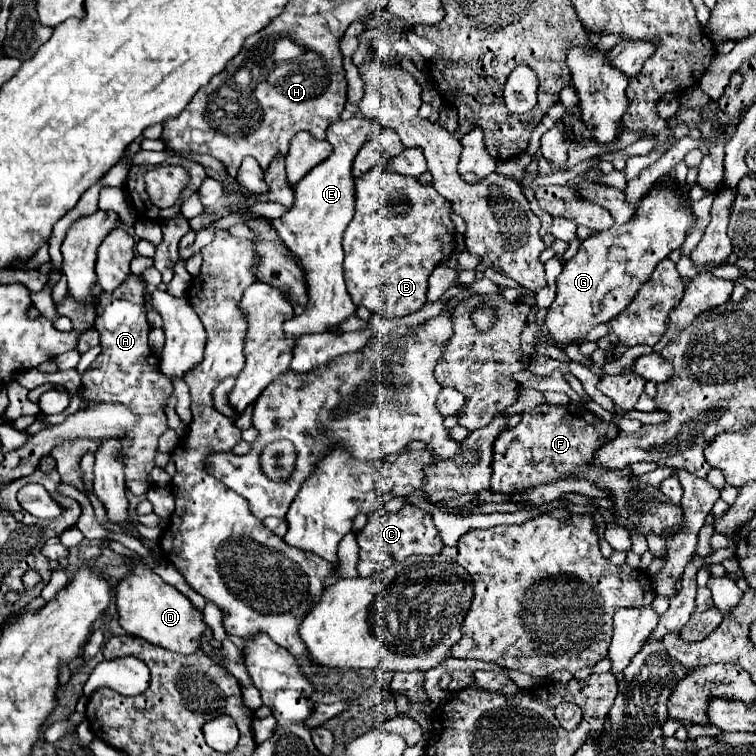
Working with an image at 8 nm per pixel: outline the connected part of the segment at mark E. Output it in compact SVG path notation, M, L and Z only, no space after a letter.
M339 120L327 132L327 142L333 146L333 152L327 160L317 164L297 186L295 202L291 210L273 220L273 228L283 238L283 242L293 252L305 272L307 284L307 306L301 316L283 324L285 336L303 336L331 332L341 334L339 324L355 314L357 306L351 302L343 280L343 248L341 236L347 224L353 218L353 198L355 198L355 180L351 176L351 164L357 156L361 144L367 142L369 134L377 132L377 124L371 120Z

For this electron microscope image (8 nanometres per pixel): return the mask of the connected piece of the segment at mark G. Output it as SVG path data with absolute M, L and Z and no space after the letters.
M669 176L639 202L631 222L591 234L581 242L579 252L563 264L563 272L555 280L555 300L535 336L535 344L553 342L557 348L567 348L569 344L581 346L587 342L585 338L591 328L609 322L631 304L639 286L649 280L655 266L683 244L691 224L693 214L689 204L681 204L681 194Z

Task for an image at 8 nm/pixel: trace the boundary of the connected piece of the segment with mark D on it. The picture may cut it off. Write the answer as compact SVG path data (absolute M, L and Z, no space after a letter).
M133 560L133 570L129 570L129 574L115 586L115 606L121 628L133 636L145 638L151 644L161 644L161 648L169 648L179 654L193 654L201 648L199 636L205 630L203 614L195 610L177 588L165 584L141 560Z

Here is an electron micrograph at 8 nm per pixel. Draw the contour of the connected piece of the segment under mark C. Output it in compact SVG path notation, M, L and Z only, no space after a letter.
M403 506L399 512L389 514L385 510L377 510L369 516L367 526L359 532L359 562L357 572L363 578L373 576L379 570L389 568L409 556L435 556L441 552L443 542L439 530L433 524L431 512L417 506Z

